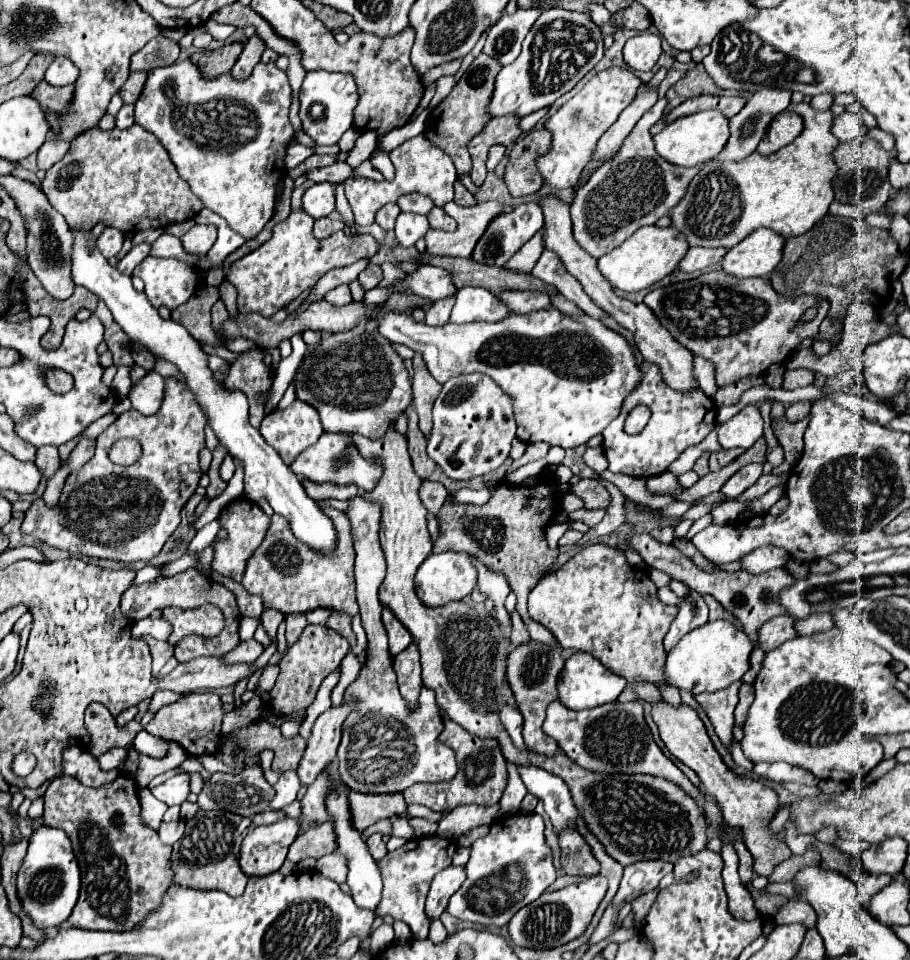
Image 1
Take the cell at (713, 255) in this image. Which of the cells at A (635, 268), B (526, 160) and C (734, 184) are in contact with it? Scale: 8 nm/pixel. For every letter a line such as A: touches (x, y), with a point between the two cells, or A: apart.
A: touches (683, 257)
B: apart
C: touches (710, 247)

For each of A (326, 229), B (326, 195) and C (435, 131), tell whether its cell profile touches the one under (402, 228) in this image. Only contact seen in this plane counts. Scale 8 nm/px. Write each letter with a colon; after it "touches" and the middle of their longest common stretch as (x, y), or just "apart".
A: apart
B: apart
C: apart

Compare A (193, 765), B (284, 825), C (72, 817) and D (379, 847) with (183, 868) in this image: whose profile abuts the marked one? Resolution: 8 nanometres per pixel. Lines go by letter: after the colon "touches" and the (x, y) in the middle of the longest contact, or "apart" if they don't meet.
A: apart
B: touches (239, 854)
C: touches (170, 865)
D: apart

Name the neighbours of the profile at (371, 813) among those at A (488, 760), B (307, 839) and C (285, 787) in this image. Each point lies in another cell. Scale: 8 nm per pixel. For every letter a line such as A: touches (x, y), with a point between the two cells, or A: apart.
A: touches (404, 799)
B: apart
C: apart

